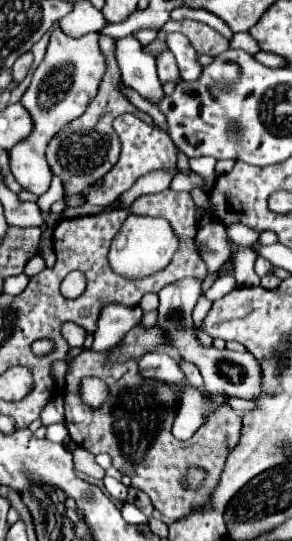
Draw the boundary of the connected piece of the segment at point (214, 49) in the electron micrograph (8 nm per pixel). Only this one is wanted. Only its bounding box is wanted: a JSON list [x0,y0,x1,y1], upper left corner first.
[144,20,228,56]

